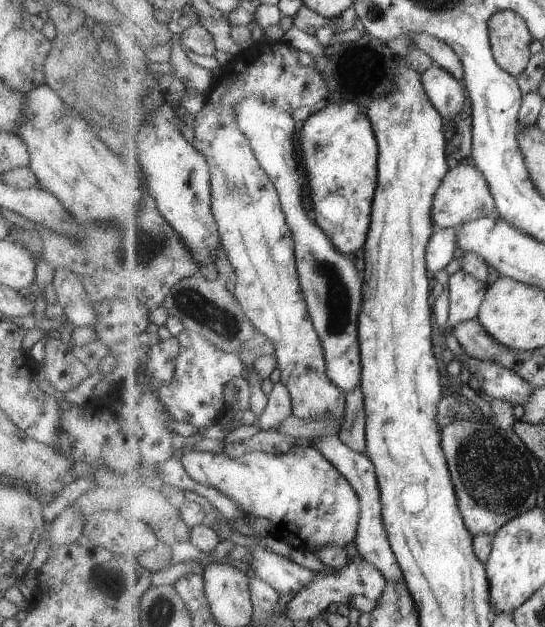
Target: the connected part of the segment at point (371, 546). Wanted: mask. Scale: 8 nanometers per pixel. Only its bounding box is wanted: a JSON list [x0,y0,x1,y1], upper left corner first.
[310,436,404,583]

